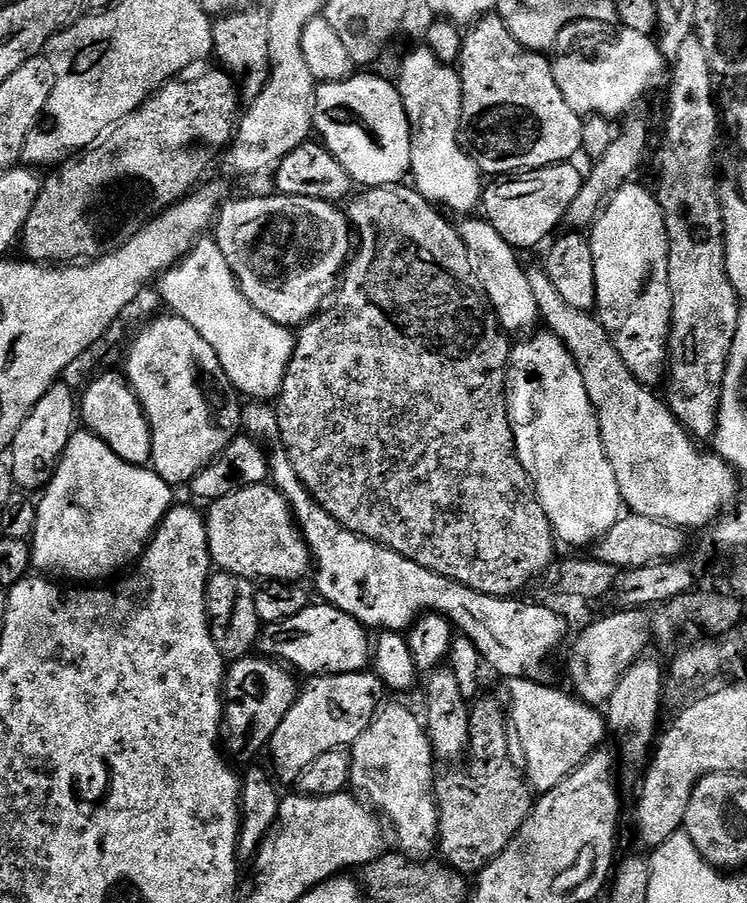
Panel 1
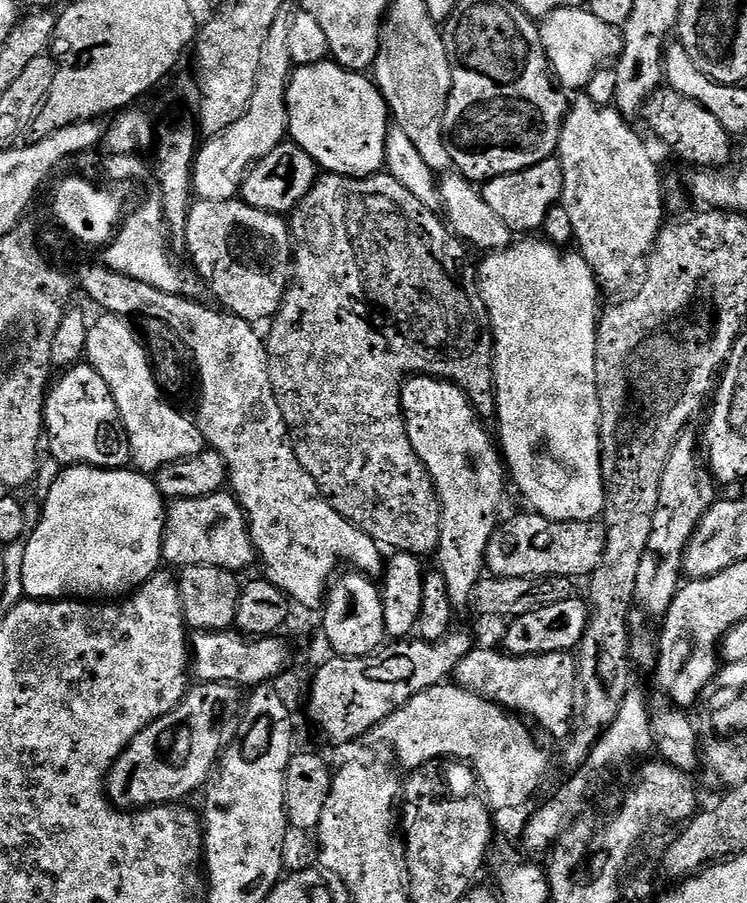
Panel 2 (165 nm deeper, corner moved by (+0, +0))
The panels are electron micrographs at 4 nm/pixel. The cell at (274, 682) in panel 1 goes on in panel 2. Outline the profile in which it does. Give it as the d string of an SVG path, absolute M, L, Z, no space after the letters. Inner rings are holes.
M195 683L170 714L163 715L140 731L112 764L106 777L109 800L121 810L179 803L192 792L203 789L223 753L217 730L228 724L239 689L226 683Z

